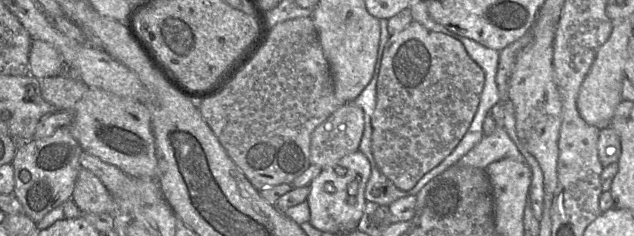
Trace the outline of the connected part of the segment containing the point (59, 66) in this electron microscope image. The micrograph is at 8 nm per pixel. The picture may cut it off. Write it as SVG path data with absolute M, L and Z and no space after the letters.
M32 39L29 64L29 74L39 80L61 75L65 65L60 53L49 43L39 39Z

